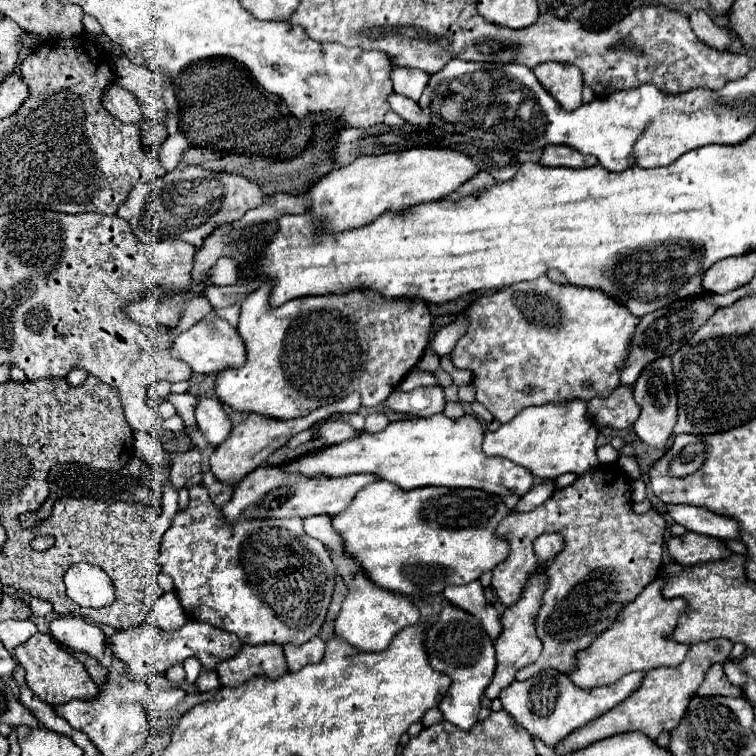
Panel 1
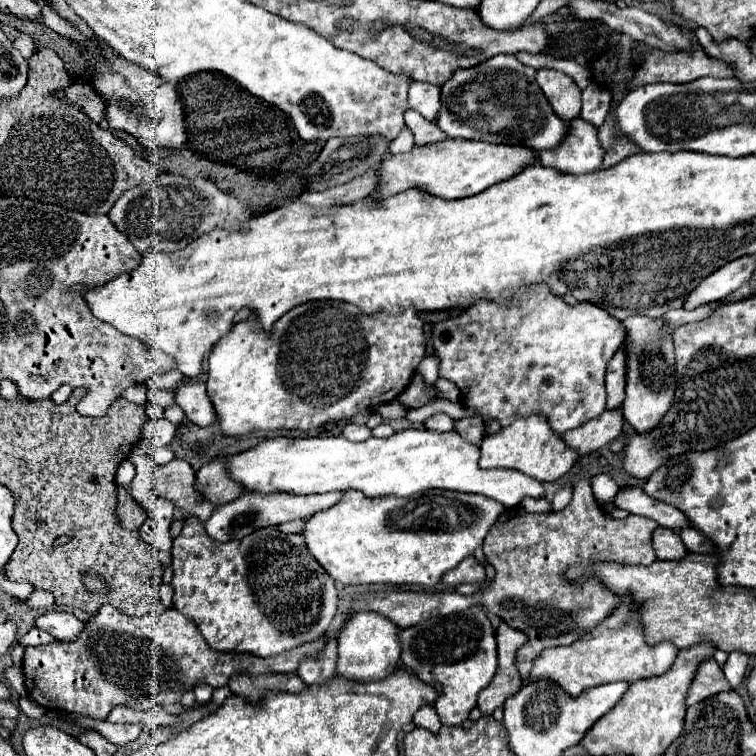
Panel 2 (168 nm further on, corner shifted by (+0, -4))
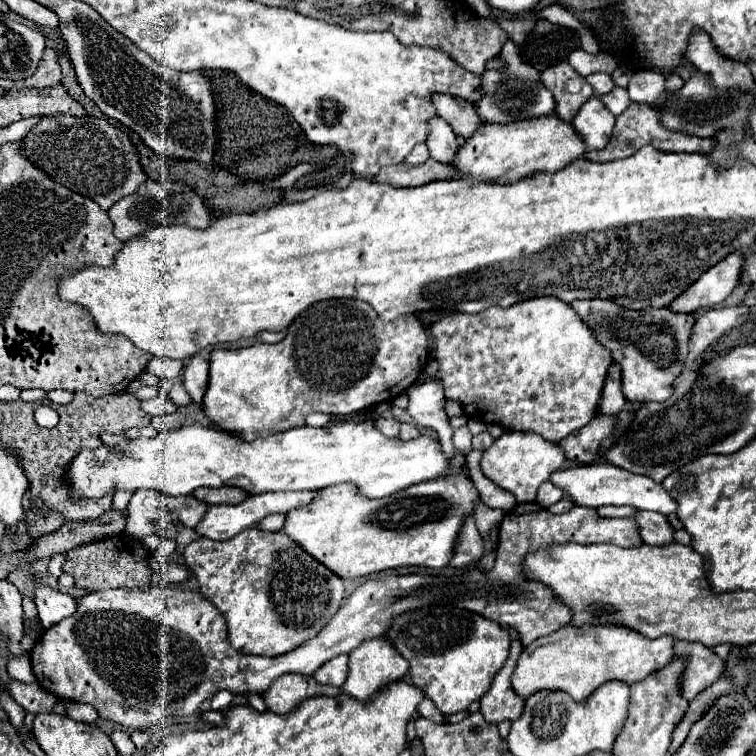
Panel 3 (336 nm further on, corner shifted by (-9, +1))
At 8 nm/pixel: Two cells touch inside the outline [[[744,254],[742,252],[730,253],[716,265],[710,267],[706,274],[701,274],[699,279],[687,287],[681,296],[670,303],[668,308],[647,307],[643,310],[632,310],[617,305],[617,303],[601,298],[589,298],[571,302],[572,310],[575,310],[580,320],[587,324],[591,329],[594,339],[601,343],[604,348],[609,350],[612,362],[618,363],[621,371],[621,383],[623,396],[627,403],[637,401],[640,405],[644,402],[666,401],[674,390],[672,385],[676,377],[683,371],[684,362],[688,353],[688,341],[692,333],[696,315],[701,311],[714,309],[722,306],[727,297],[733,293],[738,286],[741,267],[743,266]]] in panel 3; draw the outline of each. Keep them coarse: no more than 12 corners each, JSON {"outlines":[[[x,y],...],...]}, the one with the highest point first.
{"outlines":[[[744,254],[701,274],[668,310],[697,315],[722,306],[738,286]],[[570,306],[618,363],[627,403],[662,402],[696,315]]]}

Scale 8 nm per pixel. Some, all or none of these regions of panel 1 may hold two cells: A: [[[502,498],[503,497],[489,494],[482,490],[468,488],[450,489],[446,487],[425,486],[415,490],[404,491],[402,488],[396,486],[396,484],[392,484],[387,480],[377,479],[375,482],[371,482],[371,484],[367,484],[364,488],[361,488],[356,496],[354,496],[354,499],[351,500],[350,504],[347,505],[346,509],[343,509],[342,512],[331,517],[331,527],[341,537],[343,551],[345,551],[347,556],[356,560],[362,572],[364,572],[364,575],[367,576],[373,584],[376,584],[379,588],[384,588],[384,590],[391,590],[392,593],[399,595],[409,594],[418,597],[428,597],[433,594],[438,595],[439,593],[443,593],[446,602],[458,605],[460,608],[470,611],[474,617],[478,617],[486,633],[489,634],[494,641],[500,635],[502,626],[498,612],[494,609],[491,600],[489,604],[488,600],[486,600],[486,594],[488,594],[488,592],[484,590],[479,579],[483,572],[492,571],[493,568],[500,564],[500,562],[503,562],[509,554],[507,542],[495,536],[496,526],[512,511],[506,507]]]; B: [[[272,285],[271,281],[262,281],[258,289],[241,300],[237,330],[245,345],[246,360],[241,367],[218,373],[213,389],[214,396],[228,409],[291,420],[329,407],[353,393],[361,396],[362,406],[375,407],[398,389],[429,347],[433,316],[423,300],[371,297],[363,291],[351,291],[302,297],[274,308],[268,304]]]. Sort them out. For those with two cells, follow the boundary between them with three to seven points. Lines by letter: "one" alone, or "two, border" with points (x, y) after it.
A: two, border (478, 579), (465, 584), (448, 585), (443, 592)
B: one

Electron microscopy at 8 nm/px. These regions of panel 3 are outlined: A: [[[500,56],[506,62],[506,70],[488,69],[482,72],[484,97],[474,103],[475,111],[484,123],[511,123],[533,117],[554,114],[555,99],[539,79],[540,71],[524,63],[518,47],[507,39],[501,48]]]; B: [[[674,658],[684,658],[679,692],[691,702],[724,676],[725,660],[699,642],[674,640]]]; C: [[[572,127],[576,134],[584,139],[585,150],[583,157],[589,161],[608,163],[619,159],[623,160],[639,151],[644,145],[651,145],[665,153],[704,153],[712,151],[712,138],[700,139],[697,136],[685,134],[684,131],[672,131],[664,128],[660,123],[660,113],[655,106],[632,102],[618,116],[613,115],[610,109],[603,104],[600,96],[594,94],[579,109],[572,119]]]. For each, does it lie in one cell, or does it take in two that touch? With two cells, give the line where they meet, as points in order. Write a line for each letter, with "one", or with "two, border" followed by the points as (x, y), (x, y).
A: one
B: one
C: two, border (616, 116), (613, 131), (606, 145), (601, 149), (586, 152)

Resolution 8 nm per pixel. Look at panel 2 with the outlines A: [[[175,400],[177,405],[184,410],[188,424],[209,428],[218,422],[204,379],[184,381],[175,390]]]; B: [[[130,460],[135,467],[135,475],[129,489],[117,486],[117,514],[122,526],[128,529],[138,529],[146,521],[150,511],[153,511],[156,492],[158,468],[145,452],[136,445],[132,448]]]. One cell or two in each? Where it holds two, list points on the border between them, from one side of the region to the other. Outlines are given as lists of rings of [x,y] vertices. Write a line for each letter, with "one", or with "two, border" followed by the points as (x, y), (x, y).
A: one
B: two, border (128, 490), (133, 499), (147, 513)

